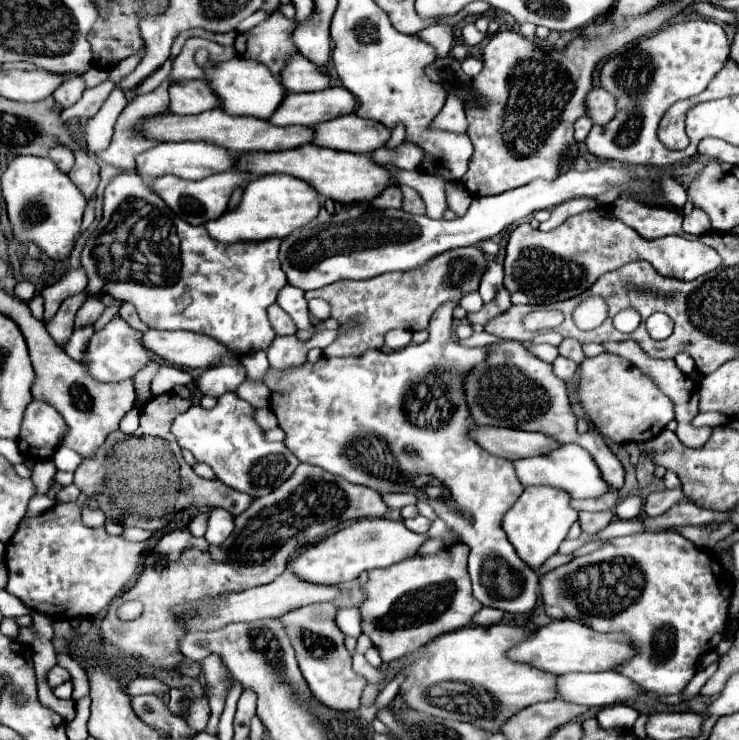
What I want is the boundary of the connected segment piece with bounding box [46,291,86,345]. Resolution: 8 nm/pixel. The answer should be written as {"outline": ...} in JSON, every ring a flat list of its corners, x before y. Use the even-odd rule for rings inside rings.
{"outline":[[82,291,82,293,76,293,76,295,72,295,72,297,64,299,64,303,60,305,58,313,54,315,54,319,52,319,50,323,46,323,48,333,52,335,52,339,54,339,58,345,64,343,64,341,68,341,68,337,72,335,74,315,76,315,80,303,84,301,84,297,86,297,86,293]]}

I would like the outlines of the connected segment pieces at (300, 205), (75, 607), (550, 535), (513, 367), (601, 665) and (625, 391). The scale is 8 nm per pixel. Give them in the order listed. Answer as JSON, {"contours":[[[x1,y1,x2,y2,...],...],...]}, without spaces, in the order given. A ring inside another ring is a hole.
{"contours":[[[272,173,250,181,244,189,244,197,240,205,234,211,226,211,220,219,208,221,204,227,212,239,222,243,284,239,292,231,316,219,318,211,320,211,320,195,310,183,296,179,292,175]],[[76,501,58,503,52,509,36,517,24,517,16,535,6,545,6,567,8,585,6,591,16,595,28,609,40,611,52,619,76,619,76,617,96,617,104,611,112,599,138,577,142,557,148,549,148,541,132,543,122,535,108,535,104,527,92,529,82,523,82,507]],[[540,485,526,487,514,507,504,515,502,529,508,535,508,541,514,545,518,557,526,561,532,569,538,569,548,557,552,557,560,543,566,539,568,529,578,519,578,513,570,507,570,495,556,487]],[[514,341,490,347,492,351,488,359,468,373,464,385,468,407,478,425,538,431,554,439,560,439,558,429,576,429,576,415,570,407,568,387,554,375,550,363,528,355,526,347]],[[556,619,544,627,538,627,532,639,522,641,518,647,510,649,508,657,514,661,528,663,542,671,550,671,556,675,572,673,572,671,610,671,632,659,634,647,630,645,628,635,624,633,598,633,592,631,584,623,576,623,572,619],[572,667,572,669,558,669]],[[610,353,584,359,580,365,578,399,596,431,614,443,650,441,650,435,660,435,660,431,674,419,674,403,652,383,652,379,626,359]]]}

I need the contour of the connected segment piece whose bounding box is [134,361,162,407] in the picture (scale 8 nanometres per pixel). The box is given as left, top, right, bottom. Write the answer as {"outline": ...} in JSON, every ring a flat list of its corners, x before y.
{"outline":[[152,361,146,369,142,369,142,371,134,377,134,387,136,387,136,393,140,395,138,407,144,405,144,403,152,397,152,393,150,393,150,383,152,383,152,379,154,379,154,375,156,375,156,371,158,371,160,367,162,367,162,363]]}

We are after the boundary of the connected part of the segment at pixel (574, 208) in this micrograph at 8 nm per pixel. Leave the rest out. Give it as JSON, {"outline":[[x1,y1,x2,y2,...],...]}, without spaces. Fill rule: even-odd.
{"outline":[[580,197,580,199,570,199,570,201,564,201,556,207,550,209,550,219,540,223,540,231,550,231,558,225,562,225,568,217,572,215,578,215,586,209,594,209,596,207,596,201,594,199,588,199,588,197]]}

